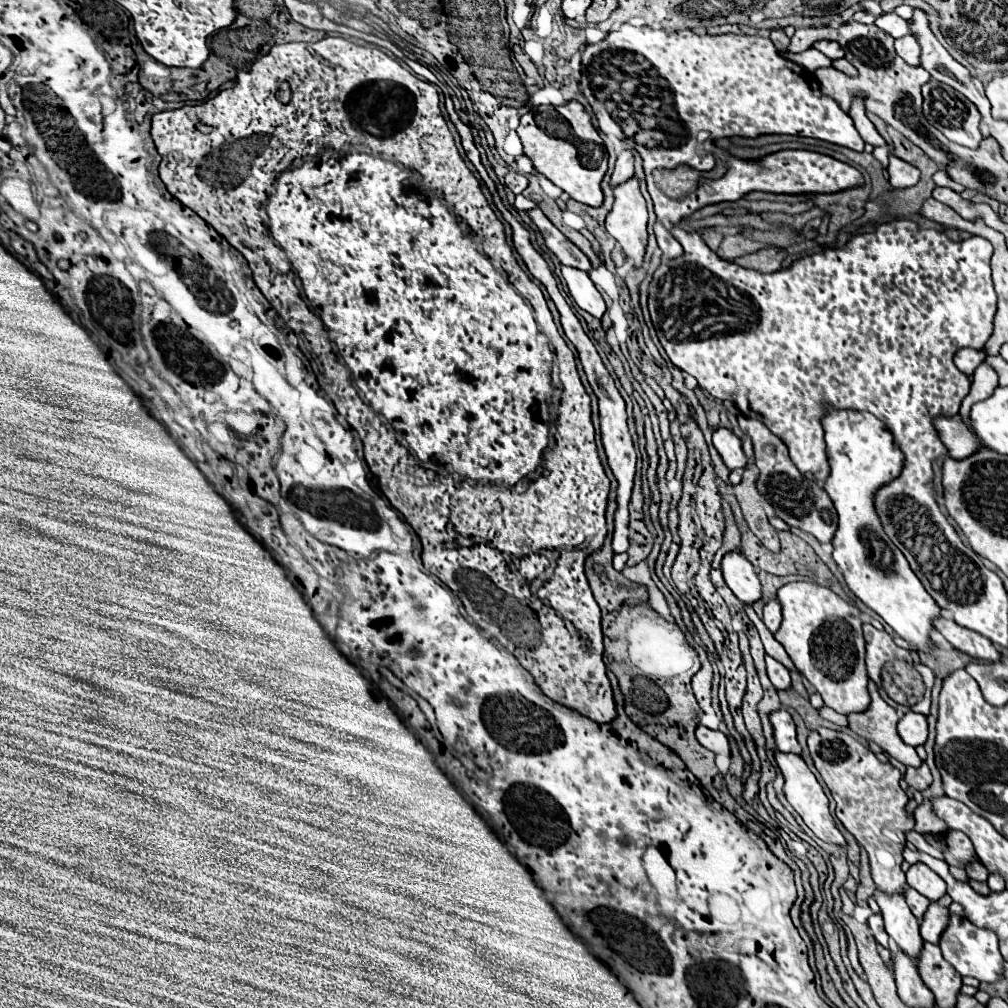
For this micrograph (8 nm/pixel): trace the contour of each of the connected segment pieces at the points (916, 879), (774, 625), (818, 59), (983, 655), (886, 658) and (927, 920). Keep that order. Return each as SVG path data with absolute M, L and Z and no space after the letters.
M917 862L907 870L907 884L927 896L931 902L939 900L947 890L945 880L923 862Z
M771 600L765 604L763 608L763 622L765 626L769 628L771 634L775 634L779 630L779 624L781 624L781 606L777 600Z
M809 48L809 50L805 50L805 52L799 52L799 54L785 54L785 58L789 58L791 62L795 62L795 64L799 64L801 68L805 68L805 70L809 70L809 72L813 72L813 70L817 70L817 68L827 68L827 66L831 66L831 60L823 54L823 52L819 52L819 50L815 50L815 48Z
M937 618L935 620L935 628L961 652L969 654L971 658L979 658L979 660L987 660L987 662L999 662L1001 660L1001 652L993 646L993 642L969 628L959 626L955 620L947 620L947 618Z
M865 622L863 634L865 634L865 642L867 642L867 672L873 682L881 684L881 670L887 662L893 662L893 660L913 662L911 654L907 650L899 648L887 632L881 632L875 626L871 626L869 622Z
M931 904L927 908L921 920L921 936L925 942L933 942L933 944L939 942L939 936L947 926L947 916L949 916L949 910L941 908L939 904Z

